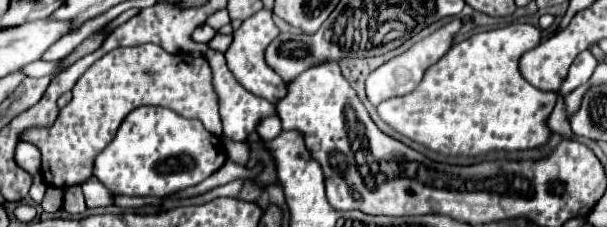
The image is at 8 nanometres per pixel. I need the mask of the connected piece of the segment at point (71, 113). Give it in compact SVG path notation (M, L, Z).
M157 44L115 48L97 60L75 84L73 100L59 112L53 126L27 128L21 142L29 142L41 152L43 180L55 188L69 188L91 176L93 158L113 140L121 120L139 106L171 108L185 118L197 118L219 136L219 104L213 92L213 76L205 58L189 54L169 54Z

